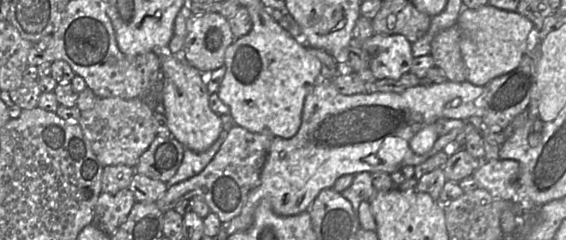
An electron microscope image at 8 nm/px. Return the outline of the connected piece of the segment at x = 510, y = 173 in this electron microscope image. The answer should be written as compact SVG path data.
M513 159L483 160L473 177L480 188L493 197L511 200L518 198L519 163Z

